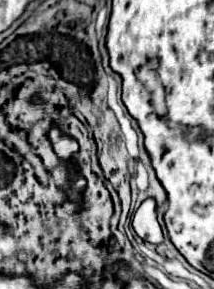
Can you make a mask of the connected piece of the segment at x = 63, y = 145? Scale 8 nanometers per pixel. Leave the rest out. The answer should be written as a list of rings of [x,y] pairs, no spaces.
[[[52,128],[50,134],[48,134],[52,146],[54,146],[54,152],[62,158],[62,160],[68,160],[76,150],[78,150],[78,142],[68,138],[68,136],[62,136],[58,128]]]

